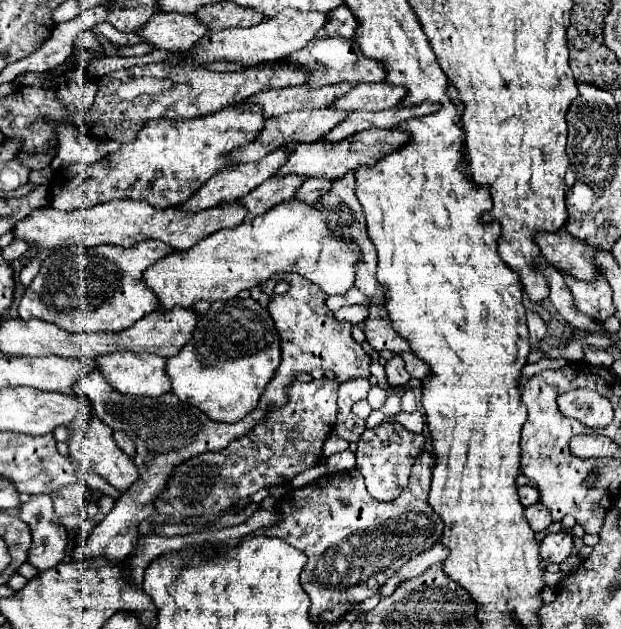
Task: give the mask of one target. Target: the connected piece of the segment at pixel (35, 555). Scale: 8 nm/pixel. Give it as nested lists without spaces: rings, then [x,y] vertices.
[[[32,496],[30,502],[20,504],[18,516],[30,526],[32,544],[28,550],[28,564],[44,572],[62,562],[68,534],[60,524],[50,496]]]

